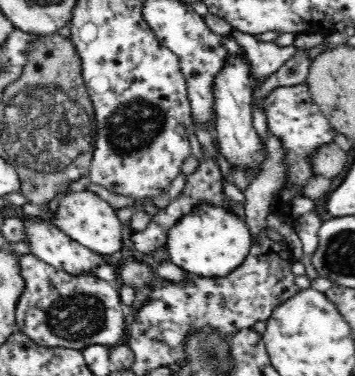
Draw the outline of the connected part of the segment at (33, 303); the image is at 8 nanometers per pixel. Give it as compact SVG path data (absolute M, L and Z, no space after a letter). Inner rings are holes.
M31 253L19 256L19 268L25 280L25 291L16 307L16 330L29 336L36 344L50 348L83 351L92 345L105 345L111 348L124 343L128 336L128 310L120 301L117 286L108 284L92 274L69 275L65 270L55 269Z

